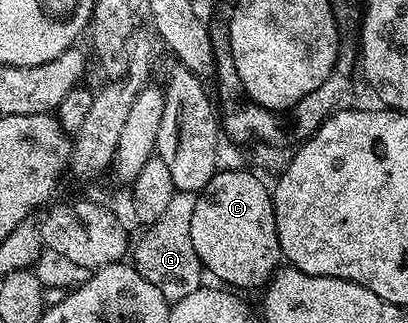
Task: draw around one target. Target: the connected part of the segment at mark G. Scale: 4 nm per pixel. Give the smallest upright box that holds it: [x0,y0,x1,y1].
[131,193,203,303]

